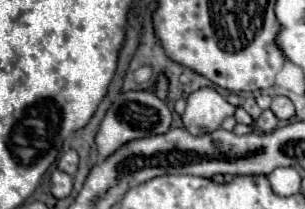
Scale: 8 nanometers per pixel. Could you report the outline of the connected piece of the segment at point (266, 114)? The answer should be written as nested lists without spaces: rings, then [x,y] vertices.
[[[263,110],[263,114],[261,114],[255,122],[257,122],[257,128],[263,130],[263,132],[271,132],[271,130],[275,130],[277,124],[279,124],[277,116],[275,116],[271,110]]]

